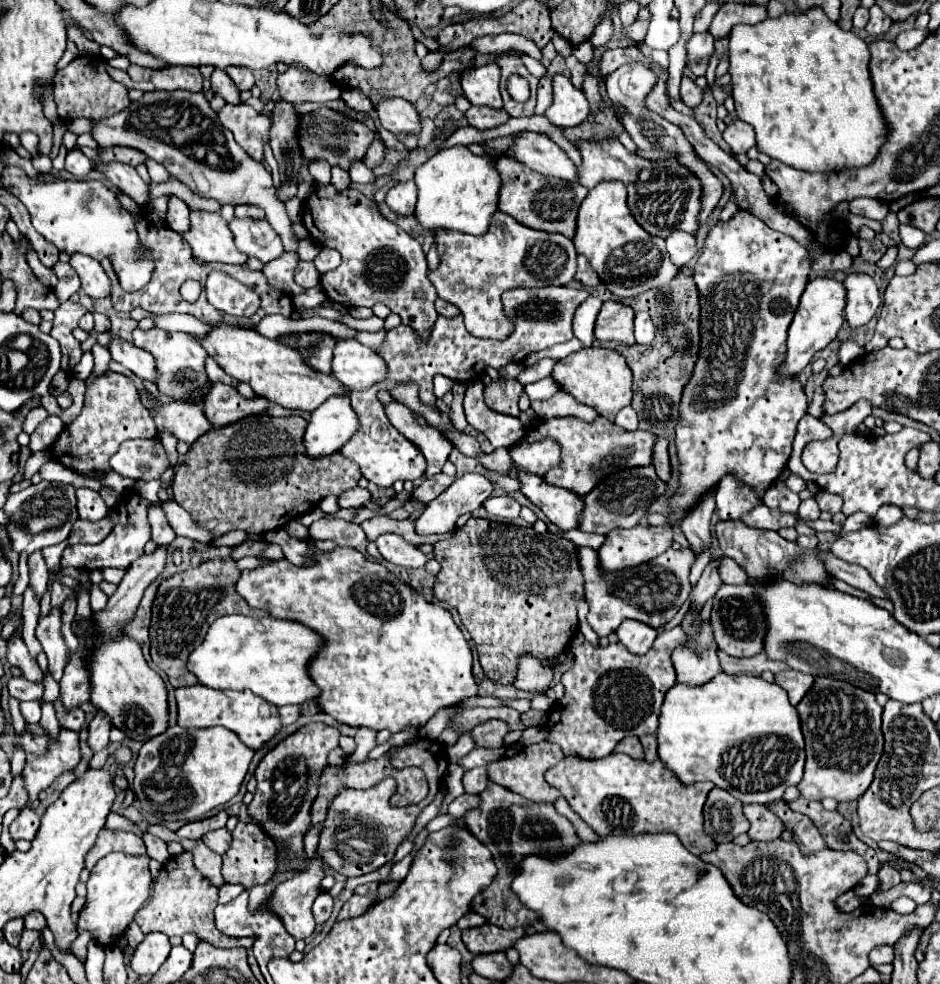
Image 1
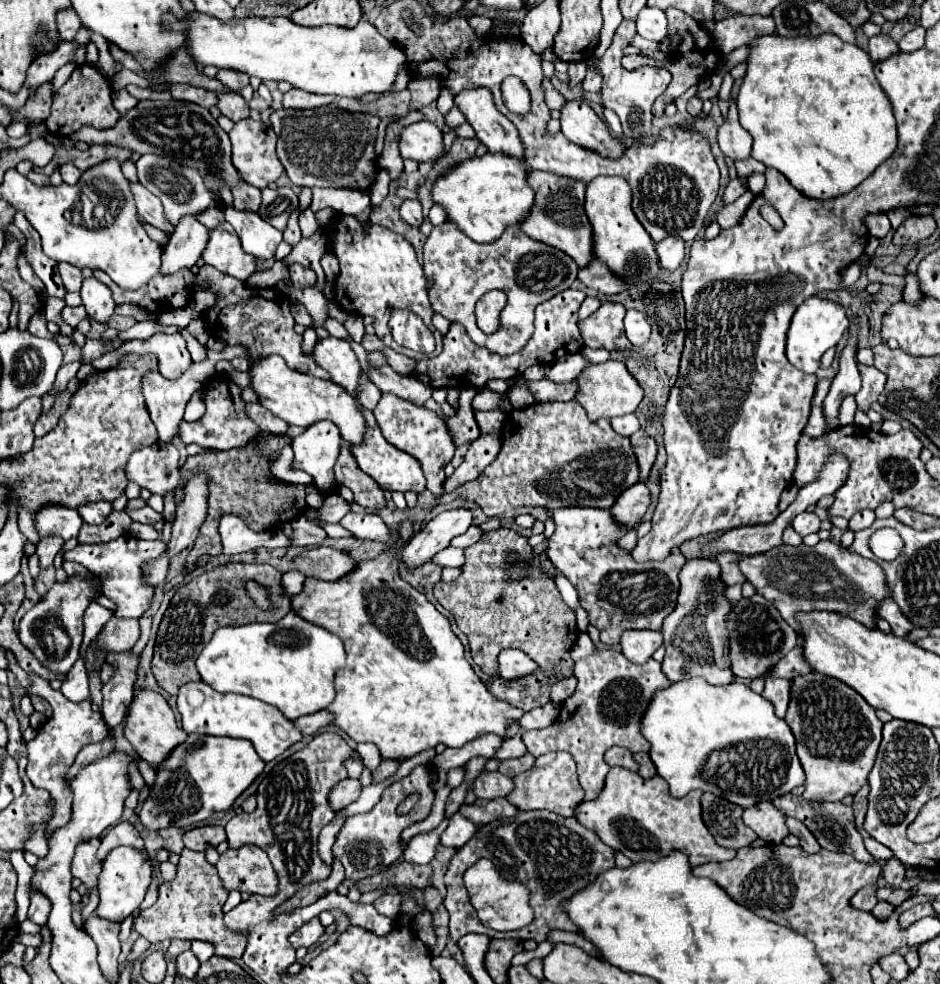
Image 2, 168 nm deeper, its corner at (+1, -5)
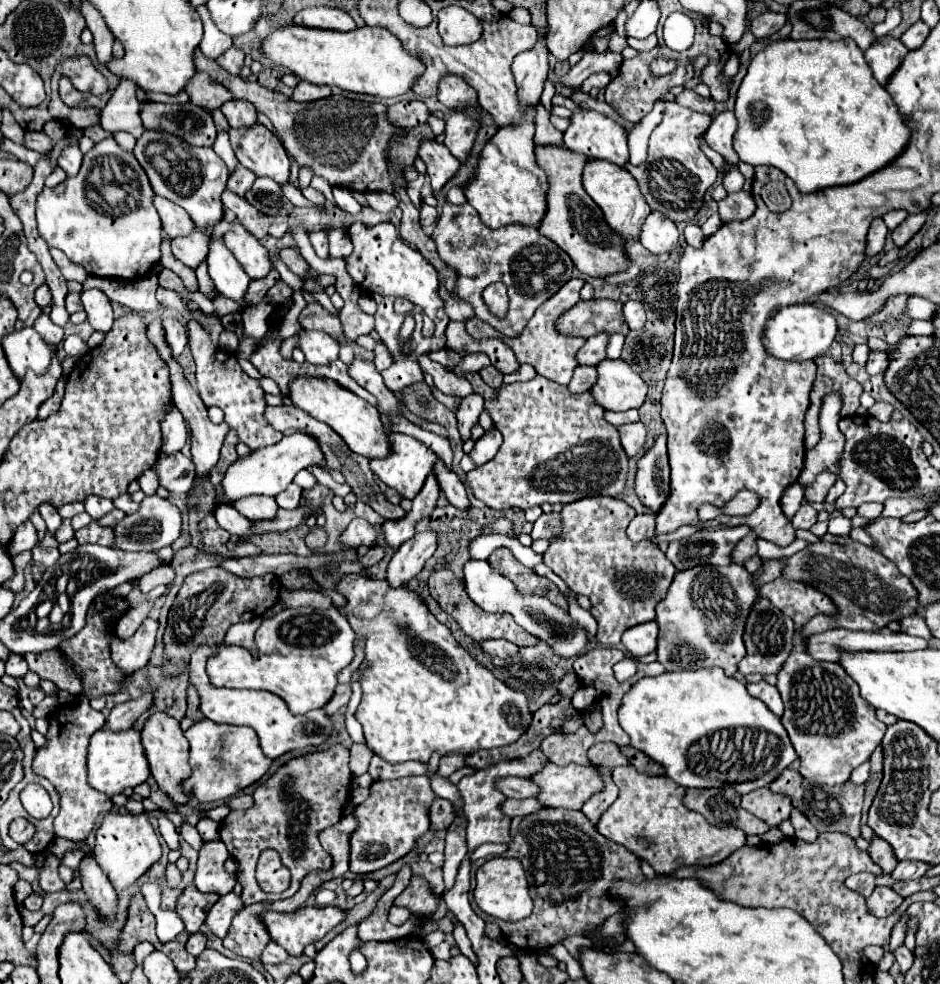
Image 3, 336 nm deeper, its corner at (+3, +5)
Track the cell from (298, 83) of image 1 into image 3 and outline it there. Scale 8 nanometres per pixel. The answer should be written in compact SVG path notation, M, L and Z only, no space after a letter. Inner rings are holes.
M300 82L294 88L292 100L294 102L314 102L314 100L320 100L320 98L328 98L330 94L332 94L332 90L328 86L316 86L316 84L310 84L310 82Z

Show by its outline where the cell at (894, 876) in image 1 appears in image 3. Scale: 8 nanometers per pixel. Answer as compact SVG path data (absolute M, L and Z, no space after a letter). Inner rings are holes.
M878 836L872 838L870 848L868 848L868 854L870 854L870 858L884 870L884 874L890 874L890 872L896 868L896 864L898 864L892 846L888 846L888 842L884 842L884 840L878 838Z

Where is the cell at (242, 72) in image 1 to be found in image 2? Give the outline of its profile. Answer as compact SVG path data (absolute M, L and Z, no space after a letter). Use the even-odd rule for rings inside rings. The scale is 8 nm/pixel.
M220 70L216 78L232 92L240 92L250 82L250 78L244 72L236 72L236 70Z

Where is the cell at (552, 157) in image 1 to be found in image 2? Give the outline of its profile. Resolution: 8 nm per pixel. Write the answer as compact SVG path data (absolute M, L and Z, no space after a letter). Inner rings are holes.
M472 88L460 92L454 102L466 116L468 124L474 128L476 138L488 148L488 152L506 152L506 156L516 156L528 168L518 130L506 116L496 110L488 88Z

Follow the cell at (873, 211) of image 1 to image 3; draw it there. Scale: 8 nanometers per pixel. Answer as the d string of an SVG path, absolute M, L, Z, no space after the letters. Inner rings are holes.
M876 218L870 226L870 232L868 232L868 246L866 246L866 258L872 258L876 254L882 252L884 248L884 242L886 242L886 234L888 234L888 228L884 224L882 218Z

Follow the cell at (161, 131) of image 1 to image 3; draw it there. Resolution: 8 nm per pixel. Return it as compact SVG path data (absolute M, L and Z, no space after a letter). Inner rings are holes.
M146 102L142 106L142 122L146 130L166 130L182 136L194 146L212 146L216 126L212 116L194 104L160 104Z

